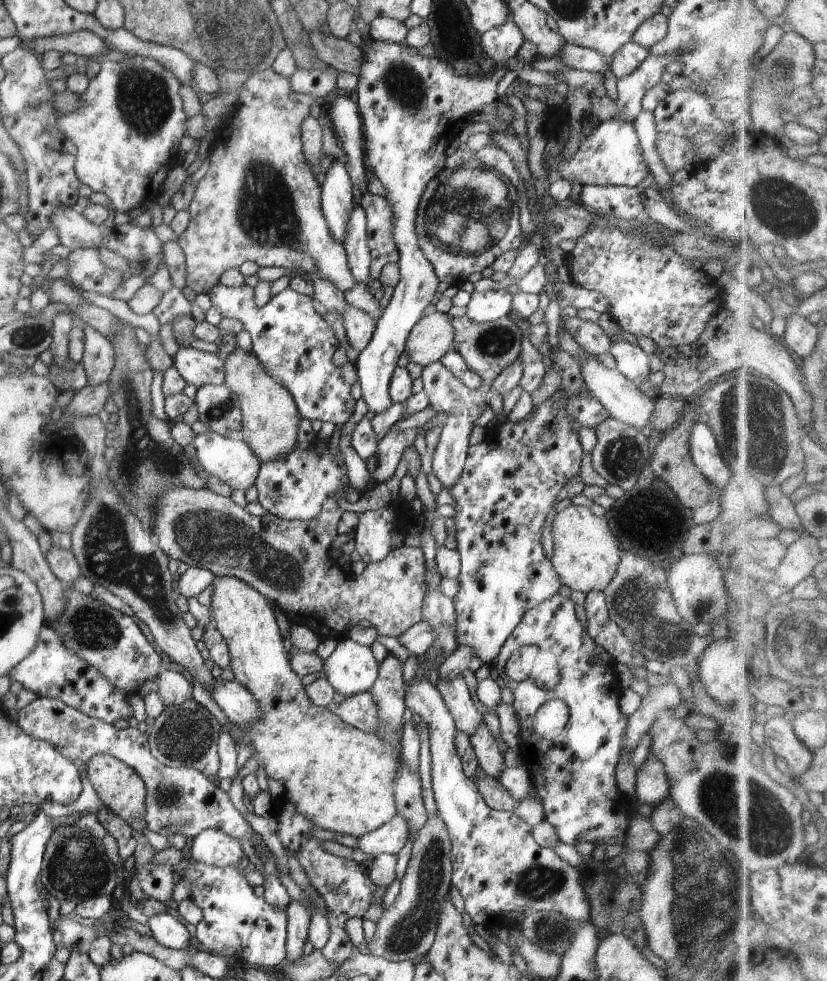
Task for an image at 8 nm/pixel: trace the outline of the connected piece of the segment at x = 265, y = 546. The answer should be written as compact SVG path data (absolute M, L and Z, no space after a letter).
M122 322L120 332L108 338L114 348L114 367L109 377L111 398L118 407L120 420L115 433L118 437L116 448L107 447L105 459L110 464L112 486L116 494L122 496L122 504L128 506L128 510L142 522L142 526L150 530L160 550L188 567L210 570L216 577L238 578L272 600L287 615L290 624L302 624L310 628L321 640L331 636L344 638L346 632L359 622L370 622L380 635L398 637L414 624L423 621L422 604L430 590L421 548L403 545L383 560L367 565L365 572L356 576L330 556L331 544L339 534L338 522L344 514L342 508L320 512L314 520L308 521L284 520L269 514L258 517L249 514L230 497L224 498L207 489L207 480L196 472L185 450L172 439L169 422L153 416L151 385L154 370L147 360L147 346L138 340L135 331L132 324Z

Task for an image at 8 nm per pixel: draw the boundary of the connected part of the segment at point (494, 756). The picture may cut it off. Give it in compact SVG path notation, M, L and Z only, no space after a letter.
M484 721L480 724L480 728L476 728L476 734L472 734L469 738L476 759L479 761L481 774L498 780L502 770L506 768L506 764L504 763L504 756L497 746L496 739Z

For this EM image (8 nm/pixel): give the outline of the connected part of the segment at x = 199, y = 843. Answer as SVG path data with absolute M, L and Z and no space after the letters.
M219 829L202 830L193 838L190 850L195 862L219 868L241 862L245 855L240 842Z

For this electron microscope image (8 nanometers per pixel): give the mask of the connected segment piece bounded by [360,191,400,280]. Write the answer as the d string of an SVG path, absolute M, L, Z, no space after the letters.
M364 192L360 198L367 221L367 244L371 253L370 275L380 278L383 267L389 263L398 263L400 252L394 241L396 216L385 197Z

